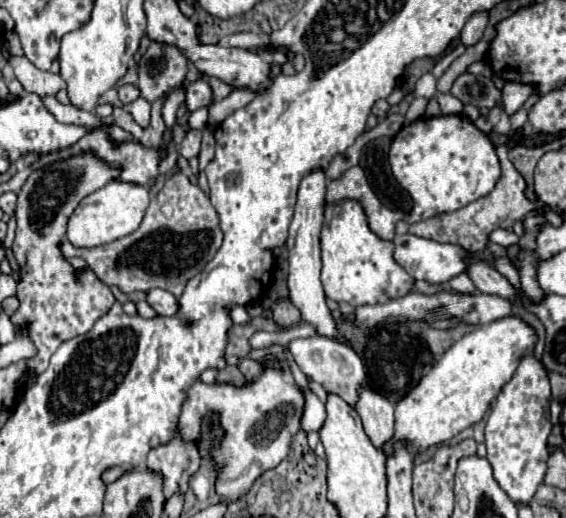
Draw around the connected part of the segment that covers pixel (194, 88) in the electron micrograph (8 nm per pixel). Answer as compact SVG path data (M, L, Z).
M199 79L195 83L187 83L187 95L185 95L185 107L187 111L195 111L199 107L207 107L211 105L211 89L207 85L207 79Z

